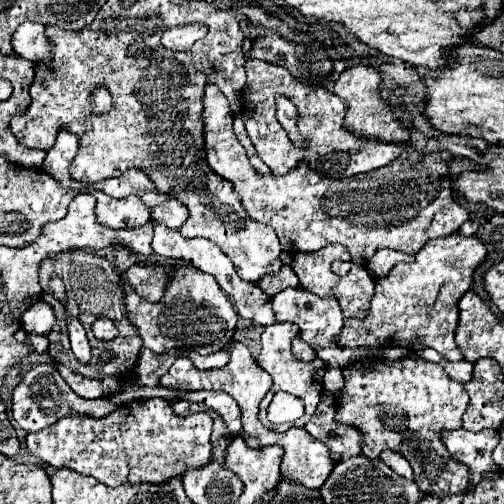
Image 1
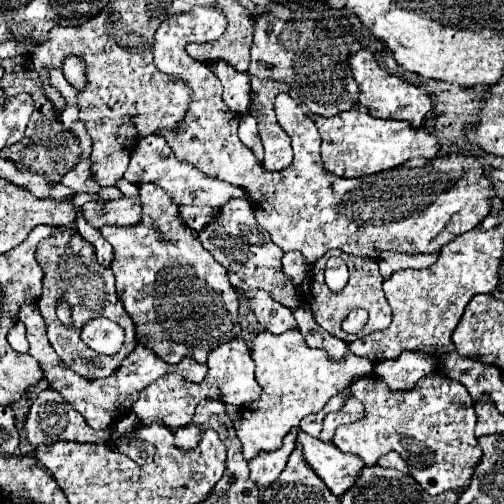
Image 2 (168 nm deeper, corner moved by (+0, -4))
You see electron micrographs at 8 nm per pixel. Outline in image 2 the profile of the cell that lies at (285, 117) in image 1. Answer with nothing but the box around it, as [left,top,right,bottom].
[154,7,496,263]

